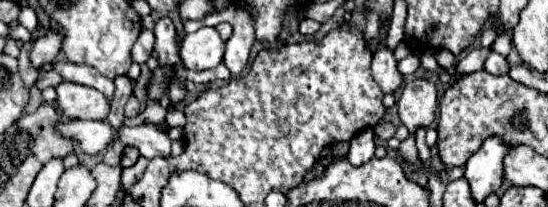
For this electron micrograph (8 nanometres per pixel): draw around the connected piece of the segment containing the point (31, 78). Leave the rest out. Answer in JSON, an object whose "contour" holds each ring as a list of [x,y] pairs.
{"contour":[[[34,36],[22,46],[22,52],[20,52],[20,56],[18,56],[18,62],[20,62],[20,76],[22,76],[22,80],[24,80],[24,84],[28,86],[28,88],[32,88],[34,84],[36,84],[36,80],[38,80],[38,70],[32,66],[32,62],[30,62],[30,50],[32,50],[32,46],[34,46]]]}

